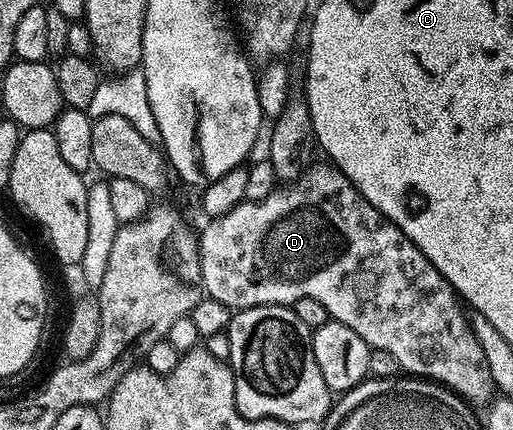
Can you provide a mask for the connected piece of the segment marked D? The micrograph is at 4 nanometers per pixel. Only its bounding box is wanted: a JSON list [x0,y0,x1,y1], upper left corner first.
[198,163,494,405]

